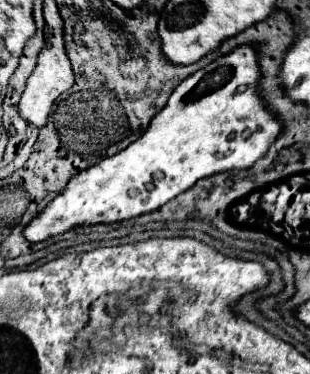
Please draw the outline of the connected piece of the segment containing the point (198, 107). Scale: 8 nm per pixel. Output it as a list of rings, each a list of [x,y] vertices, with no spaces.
[[[251,44],[235,46],[185,78],[151,128],[123,152],[73,176],[67,188],[23,230],[25,238],[41,242],[77,224],[135,218],[161,208],[201,178],[253,166],[283,134],[281,120],[259,92],[261,78],[259,52]]]

